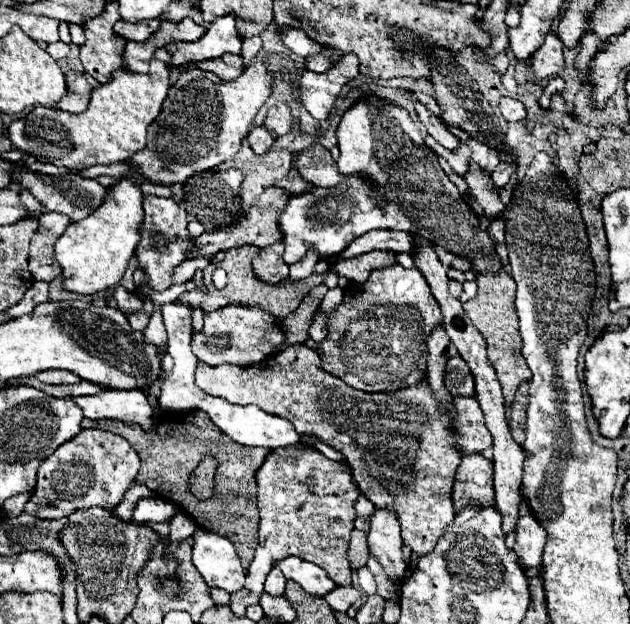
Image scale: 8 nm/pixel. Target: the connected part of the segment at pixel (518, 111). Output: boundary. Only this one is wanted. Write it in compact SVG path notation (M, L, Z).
M503 97L503 99L499 101L499 111L501 111L501 115L503 115L507 121L519 121L519 119L523 119L523 117L527 115L525 107L523 107L519 101L511 99L511 97Z

